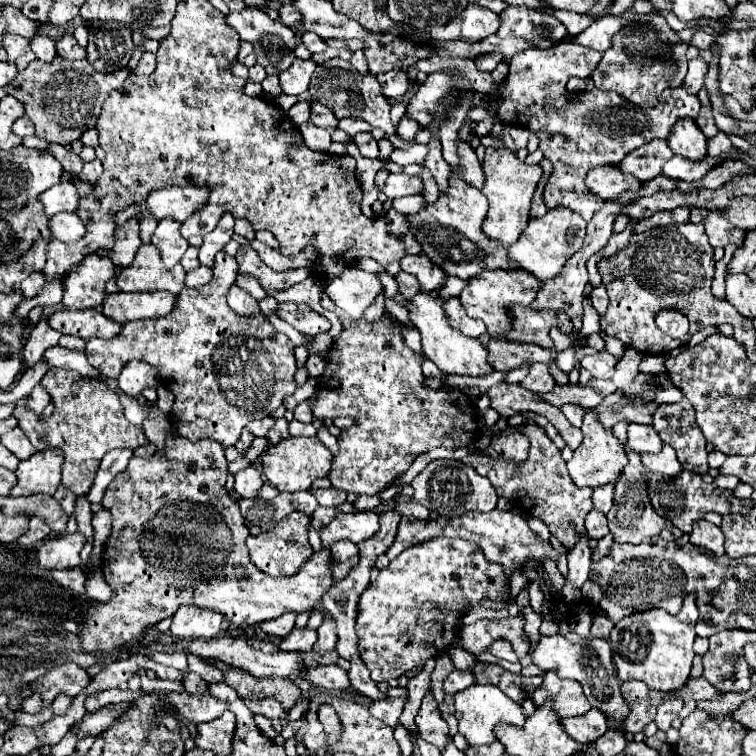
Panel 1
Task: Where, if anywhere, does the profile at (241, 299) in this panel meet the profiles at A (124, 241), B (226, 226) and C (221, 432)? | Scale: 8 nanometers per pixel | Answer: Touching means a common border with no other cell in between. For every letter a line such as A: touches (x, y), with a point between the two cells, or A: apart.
A: apart
B: apart
C: touches (233, 309)

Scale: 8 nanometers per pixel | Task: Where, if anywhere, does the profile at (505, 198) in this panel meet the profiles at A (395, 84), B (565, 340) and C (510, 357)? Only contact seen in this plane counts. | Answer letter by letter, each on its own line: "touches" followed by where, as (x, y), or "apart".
A: apart
B: apart
C: apart

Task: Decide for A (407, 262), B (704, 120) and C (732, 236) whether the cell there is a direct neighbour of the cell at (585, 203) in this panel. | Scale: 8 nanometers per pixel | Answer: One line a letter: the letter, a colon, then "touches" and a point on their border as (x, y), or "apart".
A: apart
B: touches (699, 105)
C: apart

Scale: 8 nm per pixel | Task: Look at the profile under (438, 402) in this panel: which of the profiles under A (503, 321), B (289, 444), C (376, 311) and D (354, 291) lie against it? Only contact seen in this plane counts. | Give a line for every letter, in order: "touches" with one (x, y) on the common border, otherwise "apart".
A: apart
B: touches (330, 467)
C: touches (374, 321)
D: touches (354, 318)

